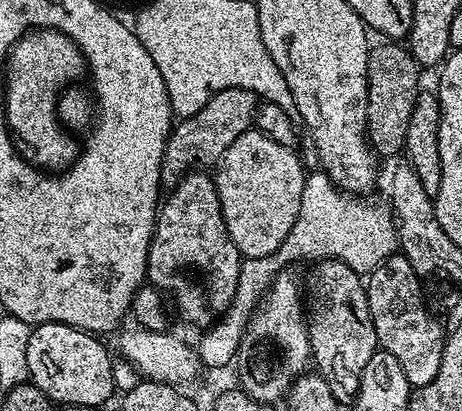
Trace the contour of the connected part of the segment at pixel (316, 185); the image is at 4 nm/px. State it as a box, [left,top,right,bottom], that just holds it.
[196,170,397,369]

